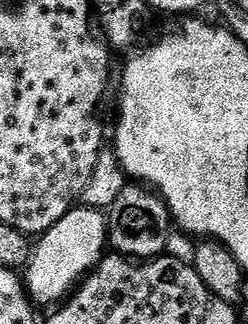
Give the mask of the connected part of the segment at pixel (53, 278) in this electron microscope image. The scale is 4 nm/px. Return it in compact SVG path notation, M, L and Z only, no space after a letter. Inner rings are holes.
M84 204L68 210L66 216L39 235L31 247L28 265L22 274L28 297L37 307L63 303L104 257L107 246L108 220L101 211L99 214L96 210L87 210Z

